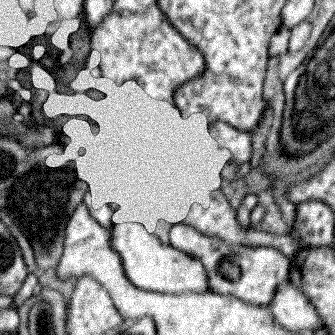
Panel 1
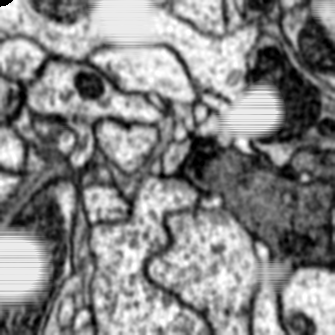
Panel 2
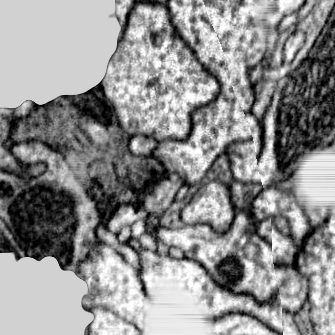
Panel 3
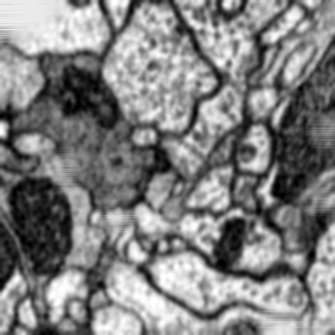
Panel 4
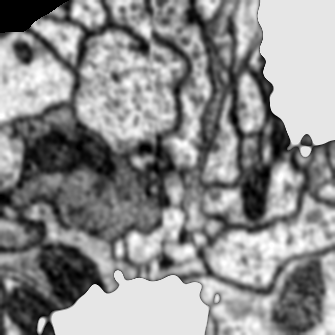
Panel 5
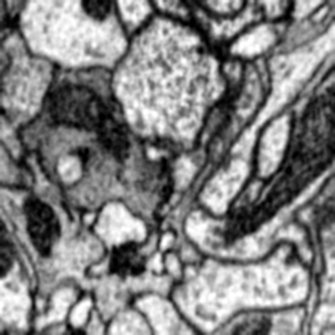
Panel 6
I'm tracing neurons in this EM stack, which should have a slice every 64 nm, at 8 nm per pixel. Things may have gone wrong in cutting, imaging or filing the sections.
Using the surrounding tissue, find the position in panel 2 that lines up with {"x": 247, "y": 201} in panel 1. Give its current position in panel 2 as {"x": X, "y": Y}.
{"x": 83, "y": 152}

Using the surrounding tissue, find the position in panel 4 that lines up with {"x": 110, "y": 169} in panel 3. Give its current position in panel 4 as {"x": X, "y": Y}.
{"x": 107, "y": 156}

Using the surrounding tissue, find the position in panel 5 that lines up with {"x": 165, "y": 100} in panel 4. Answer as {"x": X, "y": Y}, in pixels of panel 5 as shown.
{"x": 139, "y": 115}

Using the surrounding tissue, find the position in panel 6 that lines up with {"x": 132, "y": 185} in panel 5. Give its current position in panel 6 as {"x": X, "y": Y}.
{"x": 132, "y": 162}

